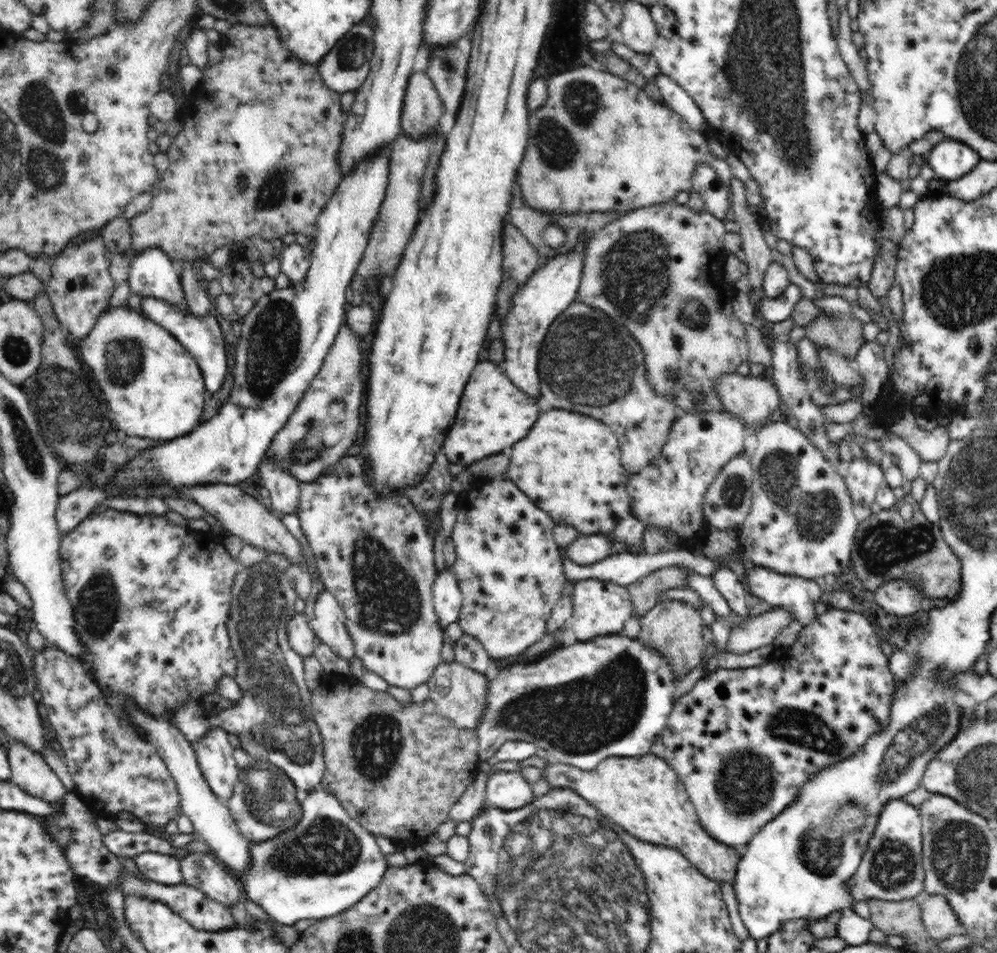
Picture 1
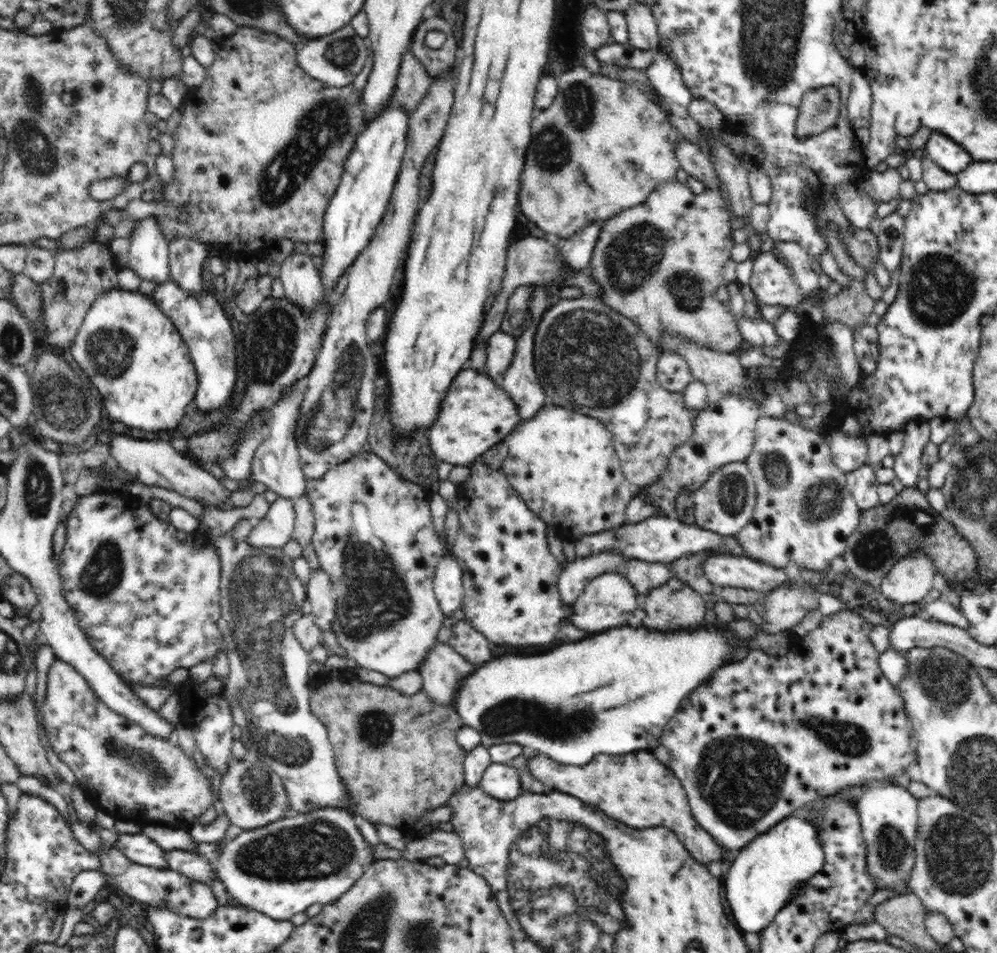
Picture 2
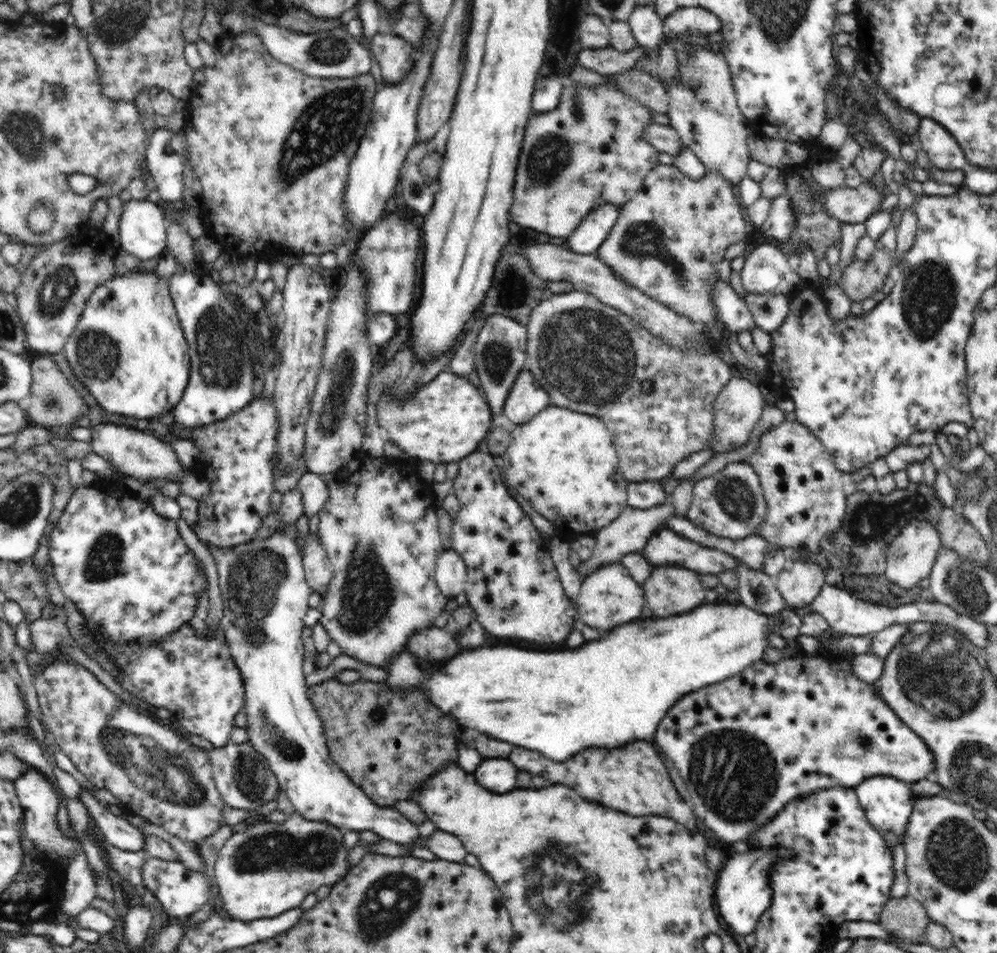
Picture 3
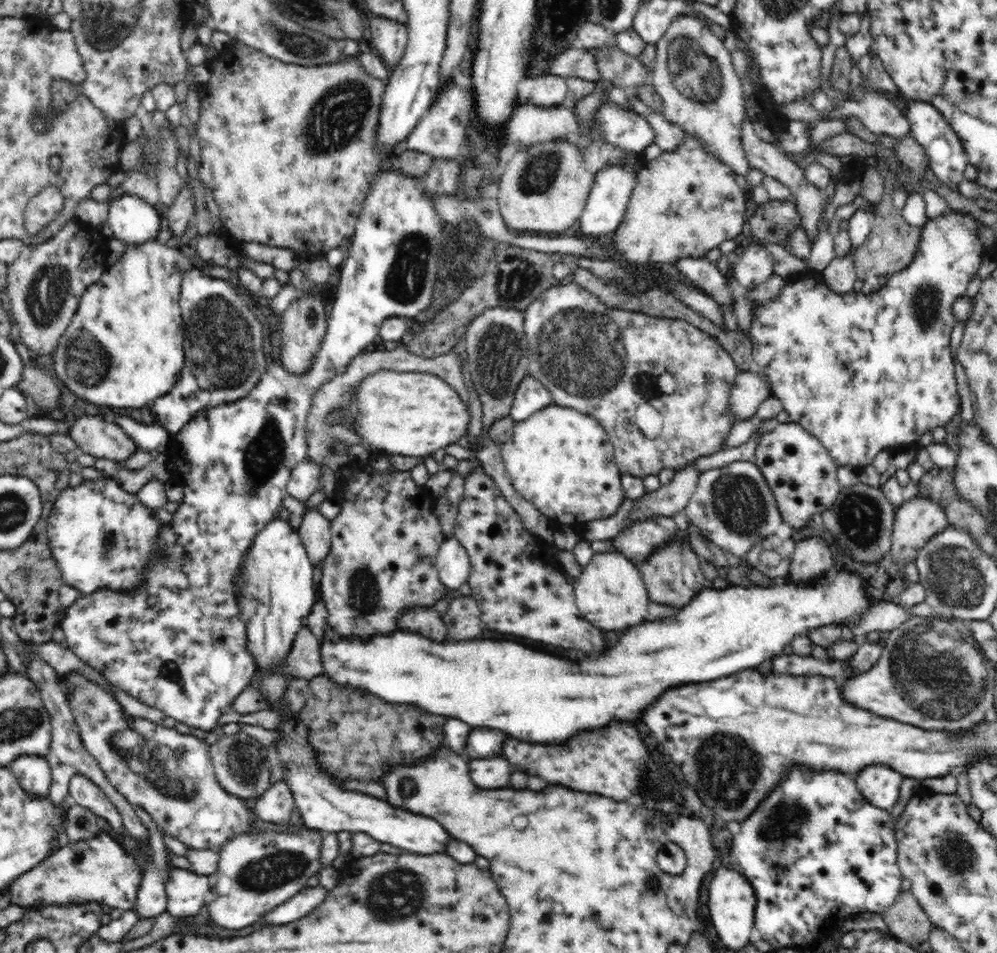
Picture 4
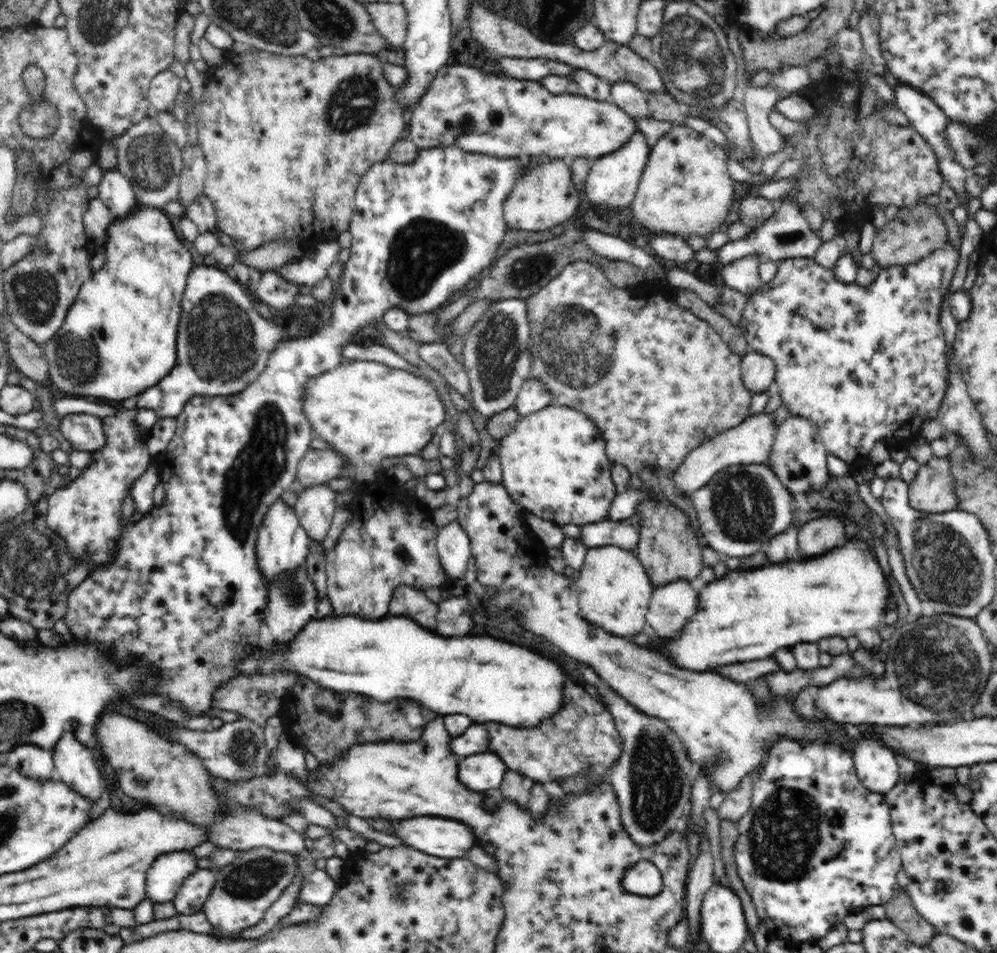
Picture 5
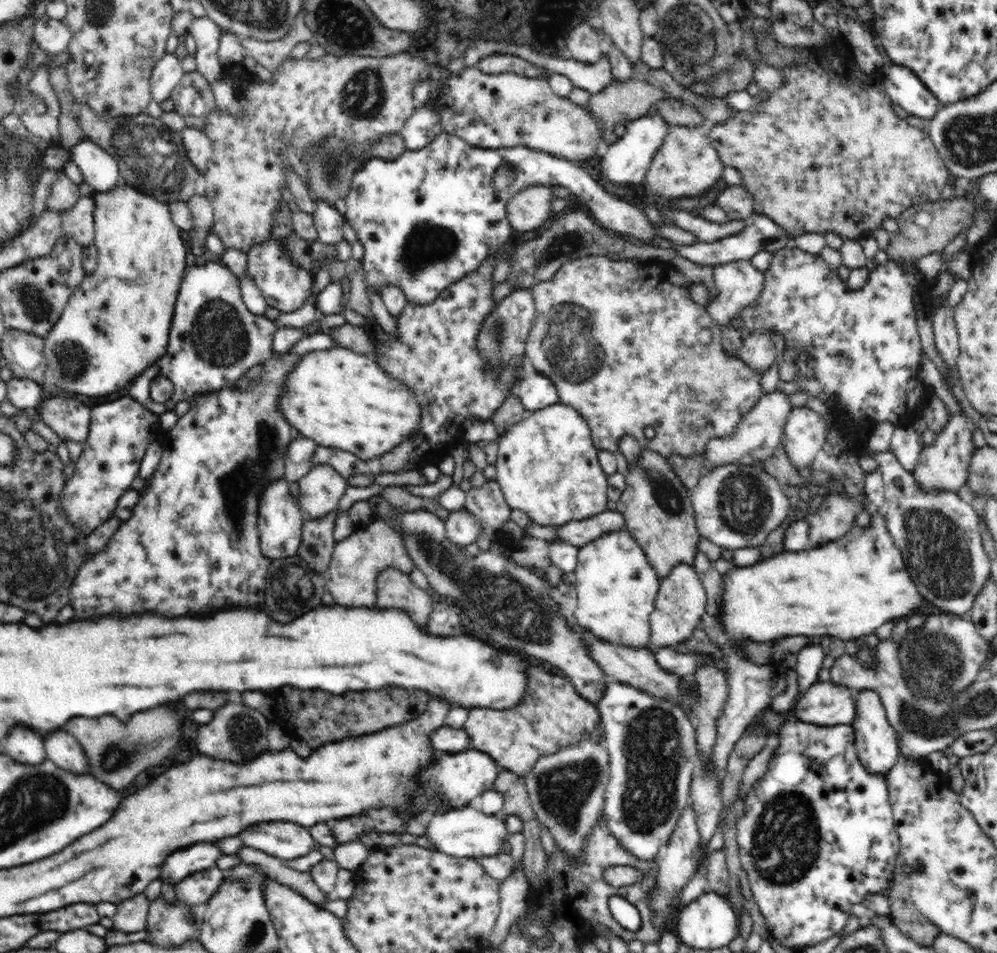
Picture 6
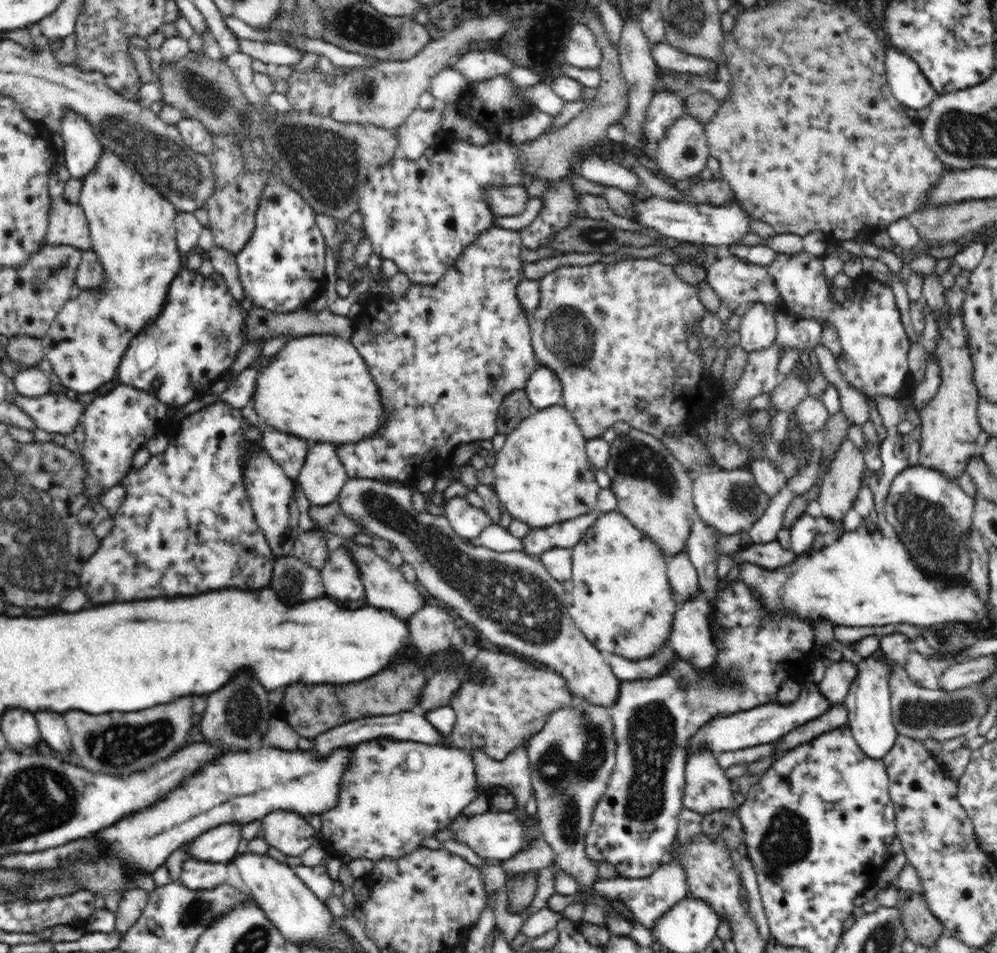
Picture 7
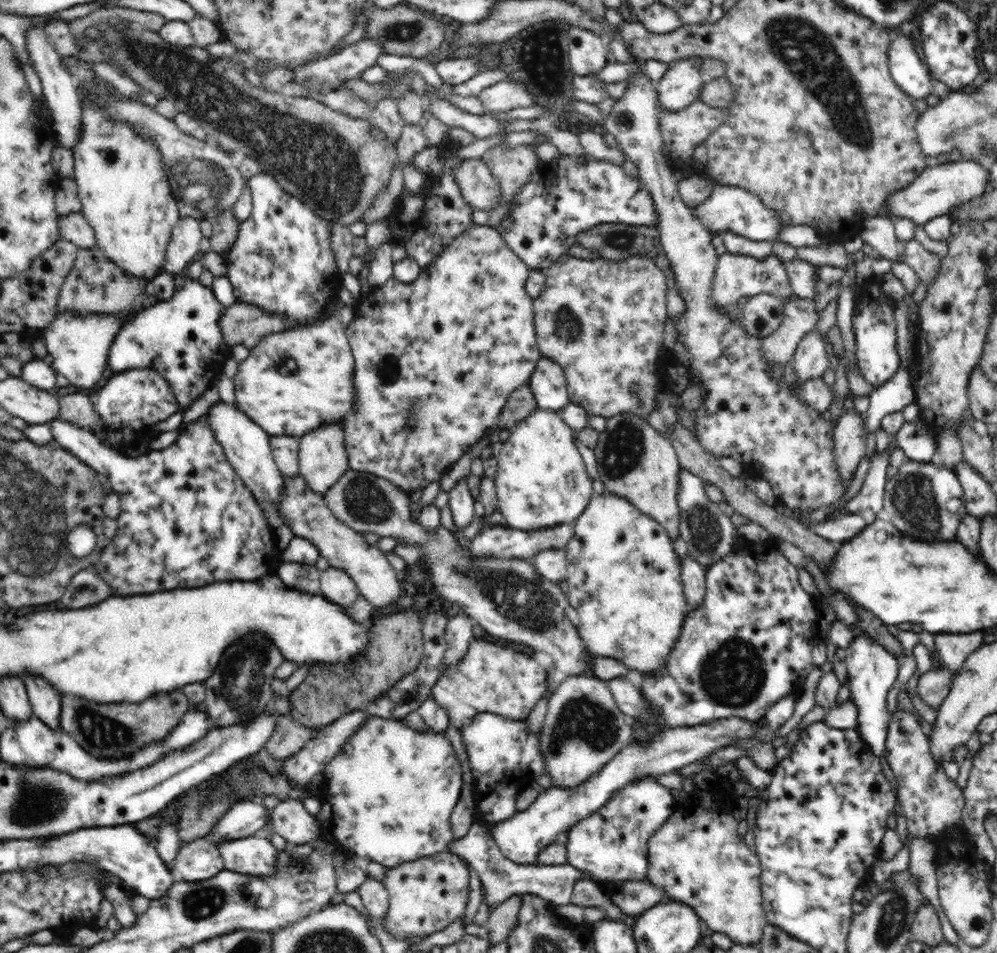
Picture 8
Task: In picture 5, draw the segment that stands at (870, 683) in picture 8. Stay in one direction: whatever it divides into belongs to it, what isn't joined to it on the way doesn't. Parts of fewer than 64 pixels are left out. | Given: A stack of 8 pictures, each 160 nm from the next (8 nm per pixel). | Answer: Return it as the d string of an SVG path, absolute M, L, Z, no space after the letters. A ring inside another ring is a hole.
M864 732L856 740L856 746L854 746L852 755L858 778L868 790L885 795L886 792L890 792L894 788L898 778L900 778L896 754L893 750L886 748L873 732Z

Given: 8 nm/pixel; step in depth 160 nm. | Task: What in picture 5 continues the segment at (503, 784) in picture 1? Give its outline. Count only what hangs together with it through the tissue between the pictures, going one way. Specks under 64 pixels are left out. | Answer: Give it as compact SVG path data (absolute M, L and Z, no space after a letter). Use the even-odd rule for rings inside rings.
M492 751L472 754L460 758L458 762L458 779L472 791L499 791L508 768L504 761Z

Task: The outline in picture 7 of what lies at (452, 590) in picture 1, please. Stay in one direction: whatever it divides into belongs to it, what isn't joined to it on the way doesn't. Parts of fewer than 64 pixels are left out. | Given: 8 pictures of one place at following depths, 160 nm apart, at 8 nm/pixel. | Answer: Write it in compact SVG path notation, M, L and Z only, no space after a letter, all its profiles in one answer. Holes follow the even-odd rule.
M465 496L450 498L444 508L444 515L454 532L467 542L472 538L478 538L482 530L493 524L490 515L483 509L472 506Z

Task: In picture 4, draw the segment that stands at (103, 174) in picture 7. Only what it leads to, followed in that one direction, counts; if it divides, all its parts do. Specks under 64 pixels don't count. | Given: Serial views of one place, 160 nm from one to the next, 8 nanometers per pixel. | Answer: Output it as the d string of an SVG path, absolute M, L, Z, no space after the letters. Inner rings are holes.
M157 238L148 240L144 244L128 244L123 255L112 265L107 266L105 272L98 282L88 285L84 290L79 302L79 306L72 320L68 324L62 338L58 343L58 349L54 352L54 370L56 376L64 383L64 386L78 398L84 398L92 404L100 404L100 406L110 406L110 408L144 408L146 410L160 396L167 395L181 378L181 373L185 364L184 349L184 327L183 318L181 317L181 306L179 298L181 293L182 278L184 273L194 267L192 261L187 255L183 255L180 247L168 247L160 243Z

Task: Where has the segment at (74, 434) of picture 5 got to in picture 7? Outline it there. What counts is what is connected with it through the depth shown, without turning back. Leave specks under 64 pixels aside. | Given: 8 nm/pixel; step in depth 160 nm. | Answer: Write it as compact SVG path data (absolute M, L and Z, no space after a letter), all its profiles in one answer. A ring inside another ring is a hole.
M18 392L14 404L34 420L37 428L64 435L74 432L86 410L80 402L74 402L65 395L58 396L58 393L30 398Z

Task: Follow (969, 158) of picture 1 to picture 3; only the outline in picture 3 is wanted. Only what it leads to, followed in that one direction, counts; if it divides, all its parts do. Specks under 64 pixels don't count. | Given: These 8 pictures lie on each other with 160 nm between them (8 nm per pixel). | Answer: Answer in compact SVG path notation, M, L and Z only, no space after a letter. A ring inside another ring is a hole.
M920 117L920 126L915 139L920 140L919 145L928 155L930 164L949 171L964 170L969 166L958 142L935 120Z

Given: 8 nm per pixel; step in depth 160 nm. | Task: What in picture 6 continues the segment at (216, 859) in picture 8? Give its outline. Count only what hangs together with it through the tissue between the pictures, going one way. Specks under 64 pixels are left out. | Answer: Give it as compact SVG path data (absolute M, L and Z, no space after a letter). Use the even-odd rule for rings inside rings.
M213 867L194 872L184 879L175 885L177 900L184 905L198 906L213 898L224 882L224 874L217 867Z

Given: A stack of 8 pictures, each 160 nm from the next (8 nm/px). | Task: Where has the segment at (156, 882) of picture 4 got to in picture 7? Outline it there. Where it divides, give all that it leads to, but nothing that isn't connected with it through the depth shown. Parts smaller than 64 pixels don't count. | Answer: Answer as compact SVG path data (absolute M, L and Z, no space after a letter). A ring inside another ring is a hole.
M226 823L212 828L190 842L188 855L196 861L227 865L236 854L244 824Z

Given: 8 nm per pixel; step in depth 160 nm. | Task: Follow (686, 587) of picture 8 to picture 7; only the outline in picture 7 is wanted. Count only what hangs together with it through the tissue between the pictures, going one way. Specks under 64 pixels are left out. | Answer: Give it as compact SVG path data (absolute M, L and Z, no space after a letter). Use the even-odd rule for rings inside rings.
M698 586L694 598L682 602L674 613L674 624L668 644L681 658L690 660L699 672L708 672L718 656L710 633L710 604Z

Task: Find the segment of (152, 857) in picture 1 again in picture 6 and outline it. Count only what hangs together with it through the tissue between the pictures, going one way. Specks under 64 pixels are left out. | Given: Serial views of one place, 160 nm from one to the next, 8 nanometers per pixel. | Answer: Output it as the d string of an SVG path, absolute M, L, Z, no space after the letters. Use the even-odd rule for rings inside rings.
M54 730L44 736L47 758L58 768L72 774L91 774L88 757L74 735L66 730Z

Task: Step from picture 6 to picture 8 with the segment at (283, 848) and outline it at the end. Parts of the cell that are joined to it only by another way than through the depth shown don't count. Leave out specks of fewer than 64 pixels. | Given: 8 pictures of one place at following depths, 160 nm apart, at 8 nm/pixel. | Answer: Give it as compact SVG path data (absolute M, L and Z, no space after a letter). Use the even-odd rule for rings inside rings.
M282 800L271 811L273 832L292 845L304 845L318 839L322 825L308 813L302 801Z

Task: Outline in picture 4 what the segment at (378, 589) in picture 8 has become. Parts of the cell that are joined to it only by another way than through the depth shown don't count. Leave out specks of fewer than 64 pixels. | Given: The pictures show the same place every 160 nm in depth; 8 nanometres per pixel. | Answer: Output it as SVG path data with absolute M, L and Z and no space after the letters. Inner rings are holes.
M414 606L410 610L404 610L400 614L397 626L408 632L417 632L436 642L444 642L448 638L448 629L441 620L441 616L431 607Z

